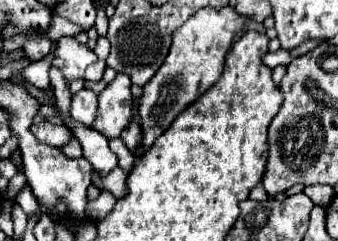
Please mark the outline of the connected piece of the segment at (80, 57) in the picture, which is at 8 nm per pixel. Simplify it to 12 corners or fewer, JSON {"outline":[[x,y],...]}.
{"outline":[[64,36],[54,52],[54,66],[68,82],[84,78],[98,58],[90,48]]}

